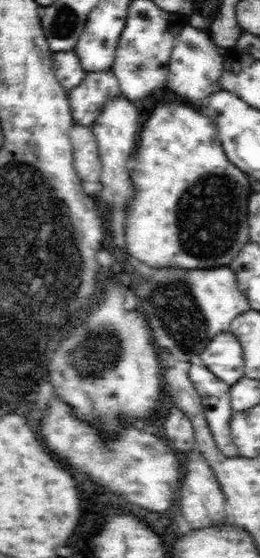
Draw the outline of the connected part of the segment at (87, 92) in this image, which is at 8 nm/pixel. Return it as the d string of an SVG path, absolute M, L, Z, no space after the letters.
M111 70L88 72L76 88L67 94L73 125L91 127L106 99L121 94L117 78Z

